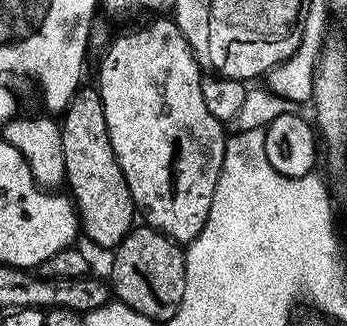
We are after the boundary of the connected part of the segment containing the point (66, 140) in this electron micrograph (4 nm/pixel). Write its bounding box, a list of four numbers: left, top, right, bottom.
[59,87,138,250]

